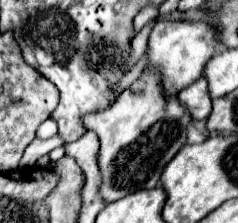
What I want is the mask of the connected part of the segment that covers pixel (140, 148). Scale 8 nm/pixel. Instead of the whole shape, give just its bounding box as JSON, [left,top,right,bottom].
[82,72,192,202]

